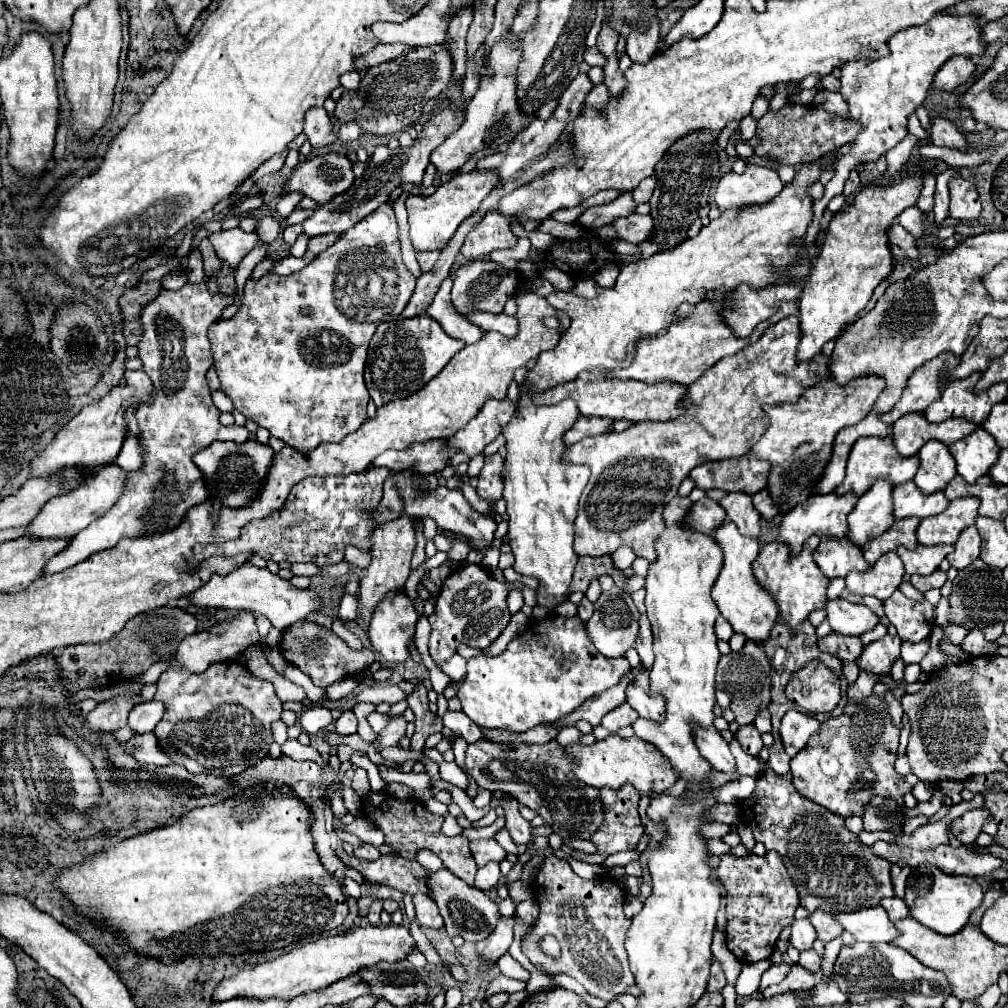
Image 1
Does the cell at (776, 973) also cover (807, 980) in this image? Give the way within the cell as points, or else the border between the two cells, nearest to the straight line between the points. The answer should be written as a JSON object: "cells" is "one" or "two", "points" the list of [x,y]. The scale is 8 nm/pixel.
{"cells":"two","points":[[759,994],[764,989],[770,987],[770,985],[780,984],[784,981],[791,971],[791,964]]}

